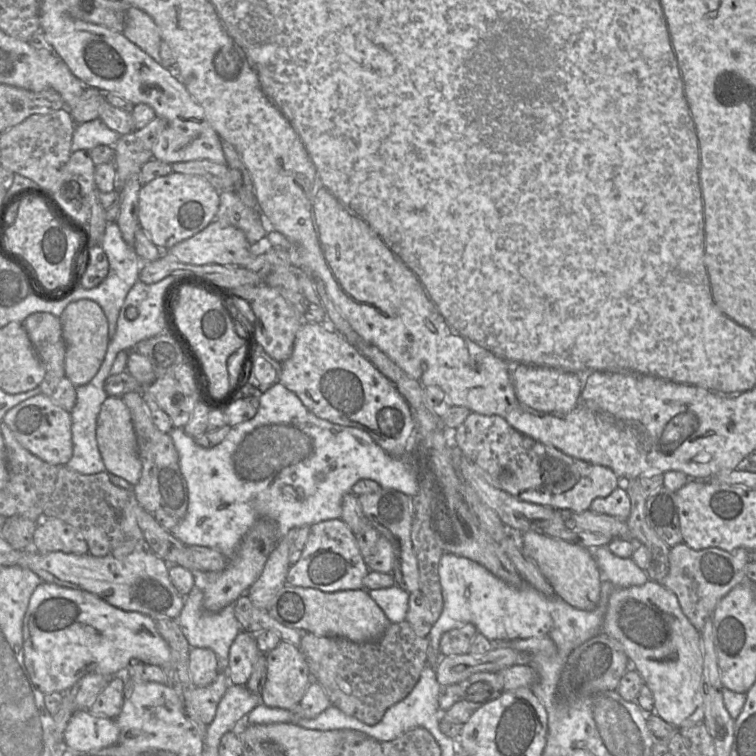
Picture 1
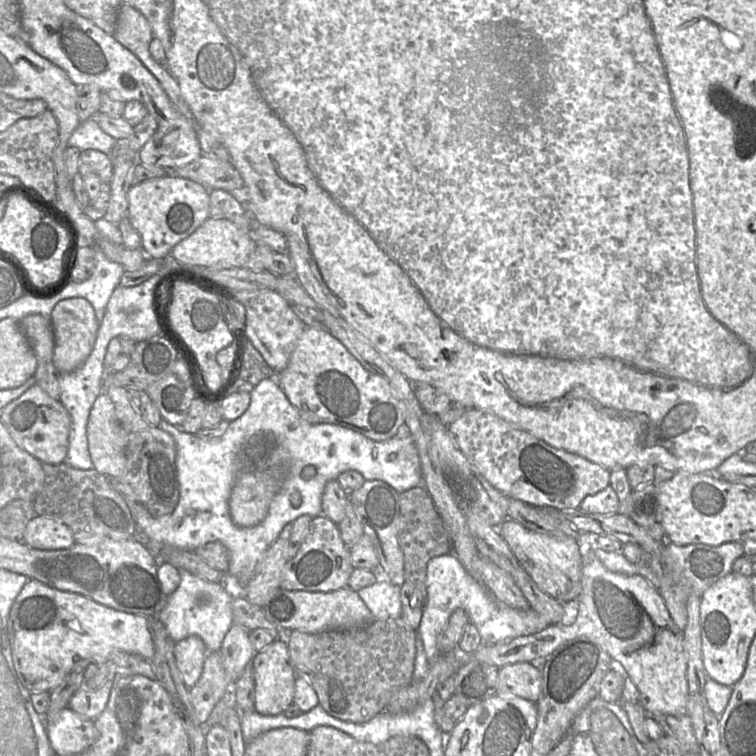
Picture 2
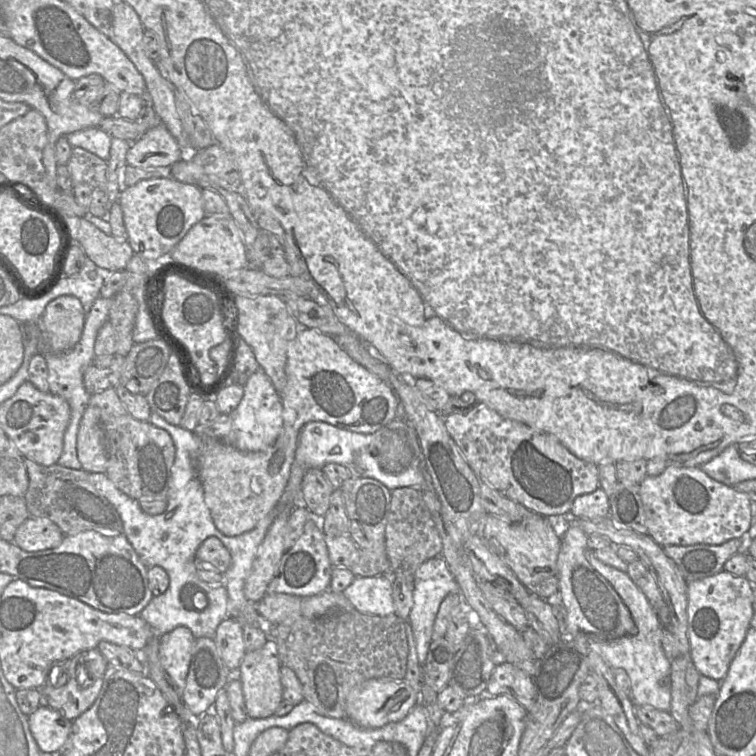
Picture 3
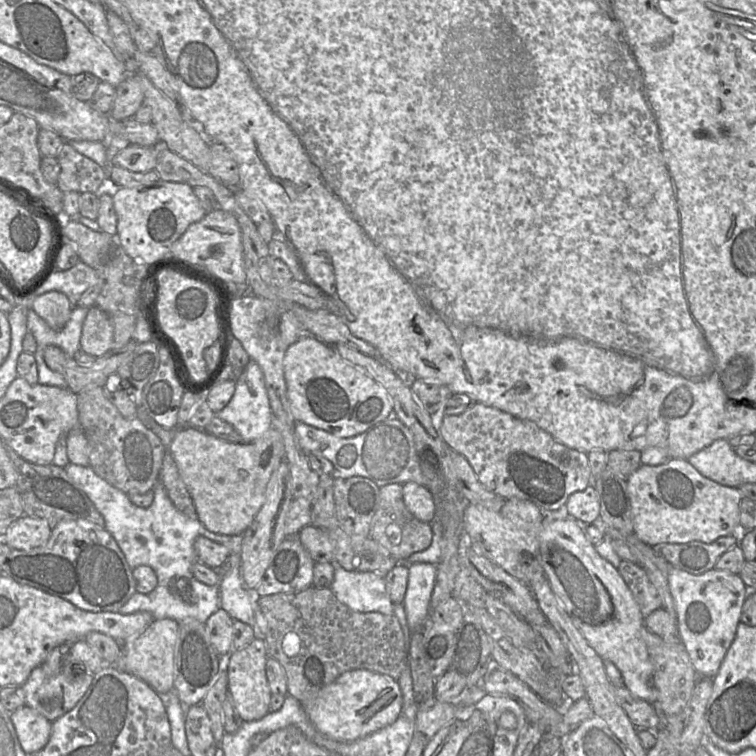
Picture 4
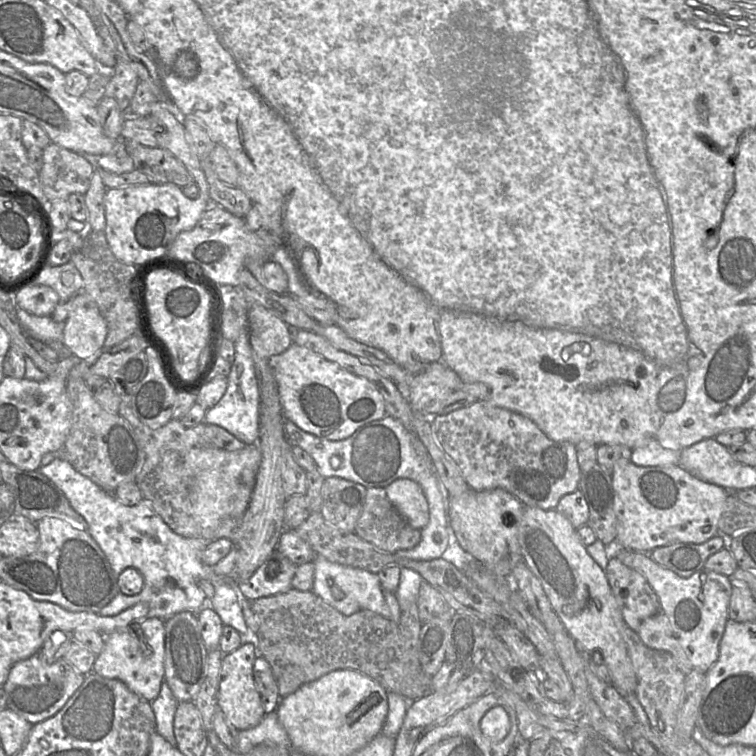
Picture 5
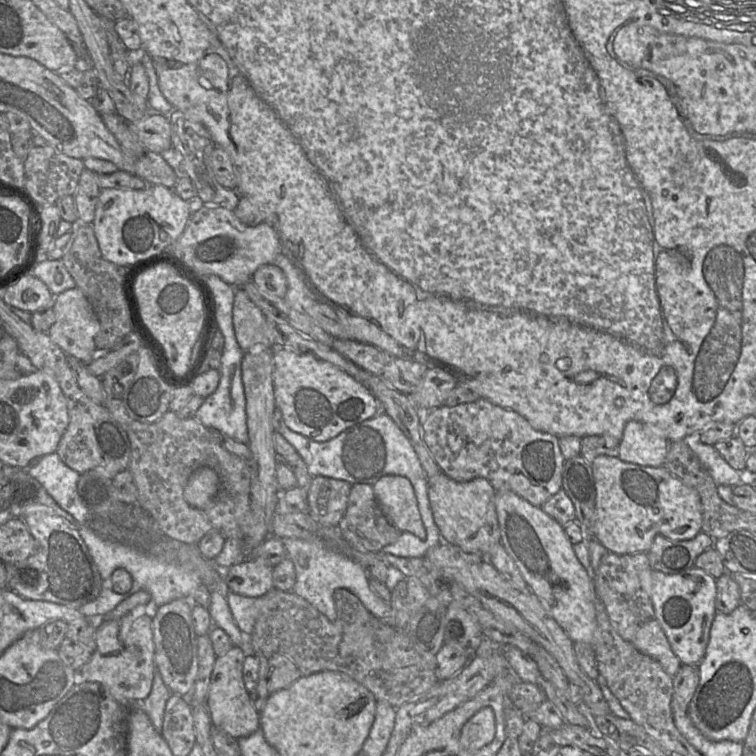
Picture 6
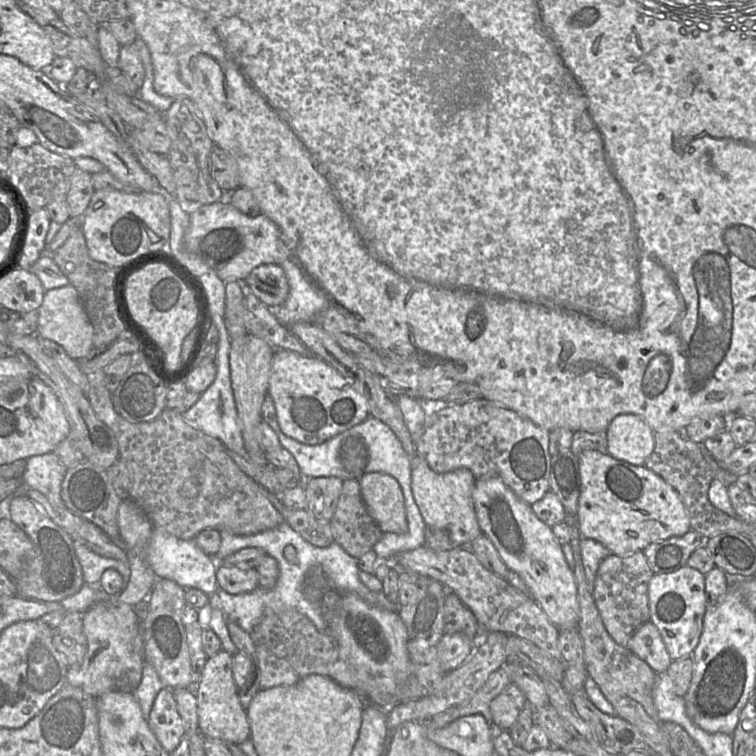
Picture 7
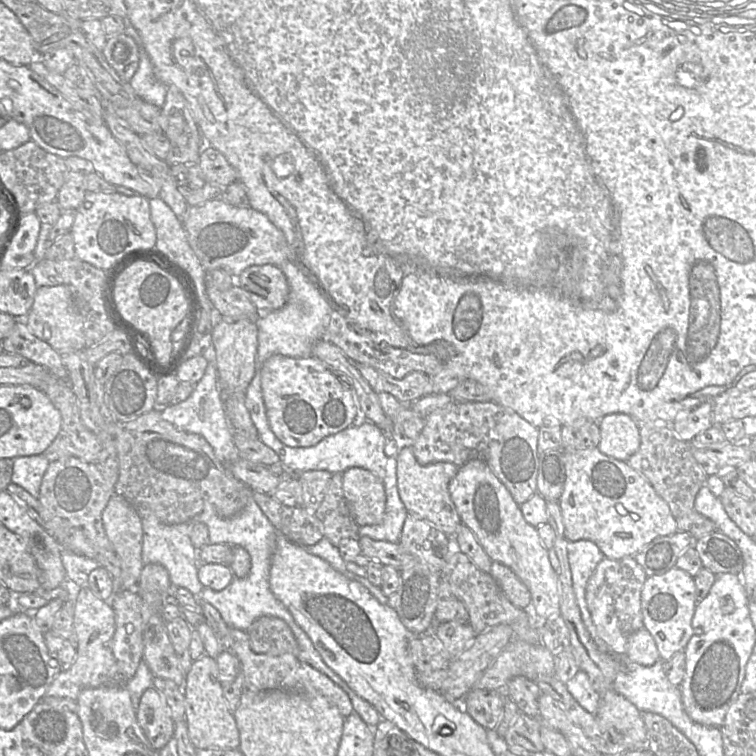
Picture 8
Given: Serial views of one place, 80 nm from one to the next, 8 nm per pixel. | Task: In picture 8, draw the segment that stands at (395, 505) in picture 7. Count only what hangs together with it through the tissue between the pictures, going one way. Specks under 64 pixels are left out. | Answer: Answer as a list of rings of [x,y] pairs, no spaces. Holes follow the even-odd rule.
[[[349,468],[342,473],[342,488],[351,515],[359,526],[382,522],[386,493],[380,478],[363,468]]]

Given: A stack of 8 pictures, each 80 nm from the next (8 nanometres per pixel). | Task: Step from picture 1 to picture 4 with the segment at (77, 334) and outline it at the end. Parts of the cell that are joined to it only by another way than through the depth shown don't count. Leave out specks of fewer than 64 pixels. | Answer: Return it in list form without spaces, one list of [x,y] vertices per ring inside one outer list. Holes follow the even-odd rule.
[[[58,291],[36,296],[31,305],[31,309],[53,330],[60,330],[65,326],[73,308],[67,296]]]

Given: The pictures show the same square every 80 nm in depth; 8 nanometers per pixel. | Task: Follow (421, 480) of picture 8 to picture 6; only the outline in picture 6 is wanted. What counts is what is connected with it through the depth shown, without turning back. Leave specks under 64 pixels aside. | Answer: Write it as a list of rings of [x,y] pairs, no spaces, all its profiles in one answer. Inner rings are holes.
[[[443,473],[428,477],[429,504],[441,539],[464,552],[487,556],[495,545],[501,544],[494,503],[496,493],[483,478],[457,482]]]

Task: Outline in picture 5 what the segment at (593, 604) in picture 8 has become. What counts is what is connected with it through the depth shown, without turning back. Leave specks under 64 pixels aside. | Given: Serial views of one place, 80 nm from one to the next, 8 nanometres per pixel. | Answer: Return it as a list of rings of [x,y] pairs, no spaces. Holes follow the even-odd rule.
[[[612,556],[604,571],[630,629],[637,631],[647,618],[660,612],[656,593],[637,570],[625,565],[617,556]]]

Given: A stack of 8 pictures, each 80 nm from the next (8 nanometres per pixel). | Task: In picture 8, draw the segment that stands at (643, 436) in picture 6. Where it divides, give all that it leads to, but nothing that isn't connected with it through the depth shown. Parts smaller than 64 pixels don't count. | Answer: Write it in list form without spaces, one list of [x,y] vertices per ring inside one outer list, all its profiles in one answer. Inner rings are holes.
[[[612,413],[598,422],[598,450],[612,458],[627,461],[640,446],[640,423],[630,415]]]

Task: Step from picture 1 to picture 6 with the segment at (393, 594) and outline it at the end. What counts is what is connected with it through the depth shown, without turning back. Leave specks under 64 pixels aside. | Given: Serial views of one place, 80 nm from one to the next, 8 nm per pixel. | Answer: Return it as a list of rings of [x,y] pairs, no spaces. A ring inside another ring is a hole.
[[[282,538],[281,540],[286,547],[287,558],[293,561],[295,566],[296,582],[292,592],[308,601],[329,620],[334,621],[336,619],[336,605],[333,594],[337,589],[345,589],[354,594],[375,617],[394,626],[392,605],[373,593],[369,585],[371,577],[365,568],[318,544],[294,538]]]

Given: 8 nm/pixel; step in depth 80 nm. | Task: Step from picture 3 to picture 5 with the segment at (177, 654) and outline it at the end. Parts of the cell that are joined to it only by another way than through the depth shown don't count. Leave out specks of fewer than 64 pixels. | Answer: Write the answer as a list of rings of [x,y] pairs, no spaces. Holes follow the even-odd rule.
[[[147,617],[129,627],[105,636],[103,650],[96,655],[92,673],[123,682],[133,693],[148,701],[154,700],[164,682],[164,620]]]

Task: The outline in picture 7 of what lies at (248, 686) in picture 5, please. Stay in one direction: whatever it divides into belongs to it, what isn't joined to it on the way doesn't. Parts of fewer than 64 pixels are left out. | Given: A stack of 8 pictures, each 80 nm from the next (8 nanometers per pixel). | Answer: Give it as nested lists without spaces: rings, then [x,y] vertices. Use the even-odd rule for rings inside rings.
[[[225,650],[208,657],[195,696],[198,727],[204,738],[220,739],[239,745],[250,737],[250,725],[246,709],[239,702],[238,686],[232,674],[232,660],[233,654]]]

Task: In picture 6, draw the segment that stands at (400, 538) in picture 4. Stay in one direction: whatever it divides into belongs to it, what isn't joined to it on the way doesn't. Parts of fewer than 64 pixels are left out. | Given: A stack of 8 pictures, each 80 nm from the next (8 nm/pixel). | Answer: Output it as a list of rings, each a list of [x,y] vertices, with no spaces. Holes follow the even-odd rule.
[[[369,484],[352,485],[347,509],[337,527],[344,539],[362,552],[382,551],[385,546],[396,542],[402,533],[386,518],[375,498],[373,487]]]

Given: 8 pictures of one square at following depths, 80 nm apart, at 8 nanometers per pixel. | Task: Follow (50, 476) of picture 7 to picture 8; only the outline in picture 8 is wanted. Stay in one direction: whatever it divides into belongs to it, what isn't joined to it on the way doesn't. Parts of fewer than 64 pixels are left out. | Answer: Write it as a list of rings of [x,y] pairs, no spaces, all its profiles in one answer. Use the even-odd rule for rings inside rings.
[[[43,455],[13,458],[11,482],[37,498],[49,461]]]

